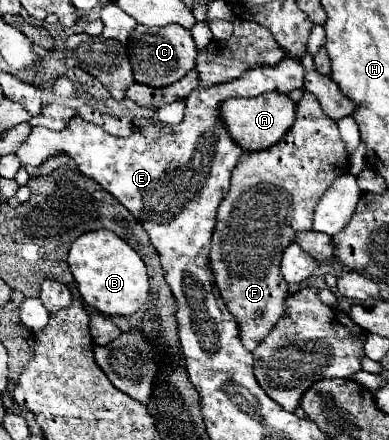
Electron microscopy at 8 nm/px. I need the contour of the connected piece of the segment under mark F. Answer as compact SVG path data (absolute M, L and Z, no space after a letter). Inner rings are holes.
M311 92L303 94L303 98L297 104L295 124L275 146L261 150L259 154L245 152L239 158L239 164L231 174L231 188L217 210L217 224L213 230L213 246L209 260L221 298L225 300L227 310L237 320L241 344L247 350L255 350L263 342L263 338L273 330L279 318L287 314L287 298L291 294L289 294L289 284L283 282L281 276L283 250L295 242L295 234L311 230L317 202L333 184L333 180L347 172L349 172L349 160L345 156L345 146L339 136L337 122L333 122L321 112L321 106Z

